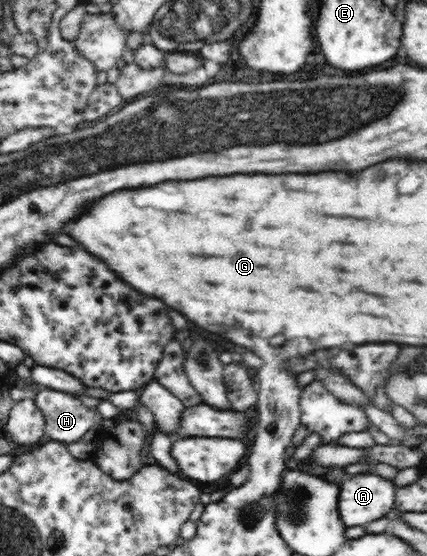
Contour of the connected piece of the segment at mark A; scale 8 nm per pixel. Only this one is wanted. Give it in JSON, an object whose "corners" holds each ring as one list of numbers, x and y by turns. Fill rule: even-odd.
{"corners":[[364,473,342,477,340,481,340,519,348,527,372,523,394,510,395,484,378,475]]}

